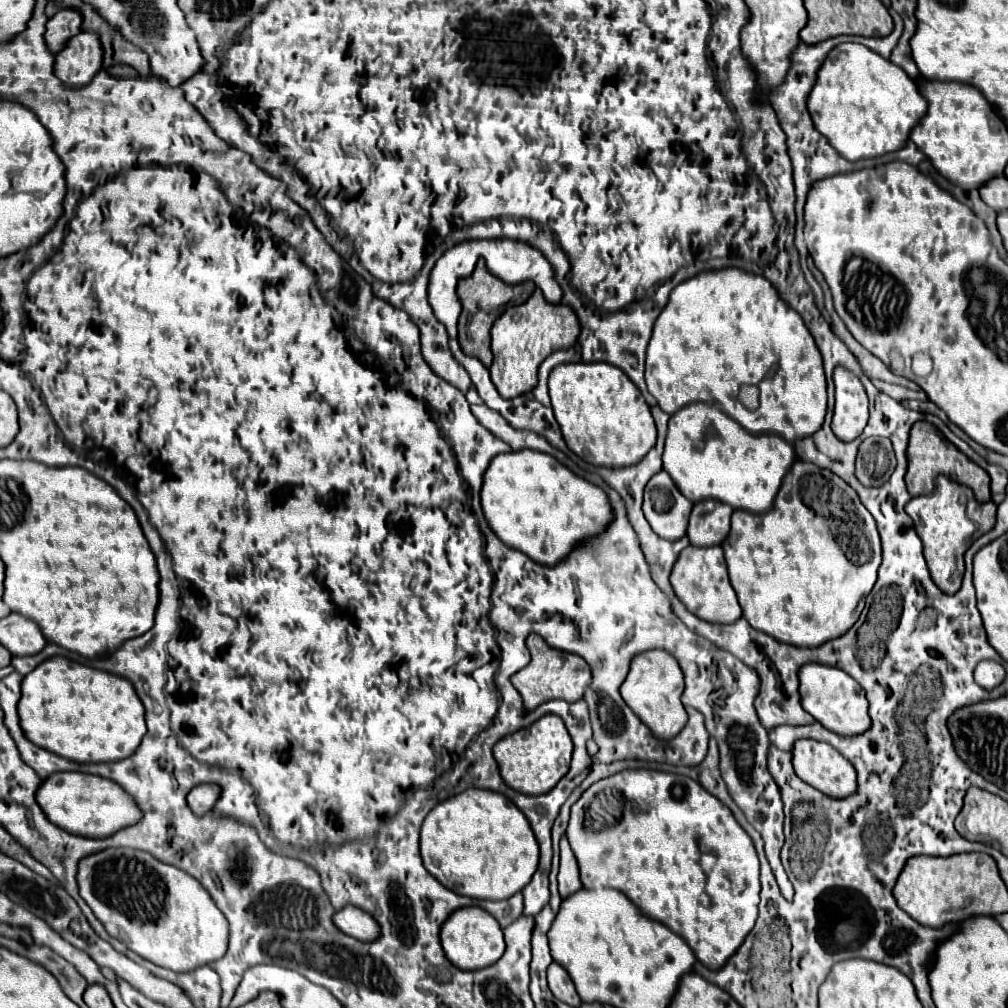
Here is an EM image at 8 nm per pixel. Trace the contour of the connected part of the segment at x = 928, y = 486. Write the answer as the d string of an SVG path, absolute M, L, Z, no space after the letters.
M917 421L911 427L909 433L909 445L907 445L907 475L905 475L905 483L907 489L913 497L917 495L929 495L933 491L933 483L937 475L945 475L957 483L963 483L967 487L973 489L975 499L979 503L985 503L991 499L991 491L989 491L989 475L975 465L969 457L965 457L953 443L949 443L945 437L941 437L939 433L935 433L937 429L925 421Z

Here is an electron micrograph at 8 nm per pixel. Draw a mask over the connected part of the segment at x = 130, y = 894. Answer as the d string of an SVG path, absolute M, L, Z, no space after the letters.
M125 847L99 851L89 859L81 859L77 881L79 895L93 909L107 933L121 943L125 941L131 951L159 967L171 969L175 973L189 973L219 961L229 949L229 923L203 885L189 873L175 869L173 865L165 865L145 851Z

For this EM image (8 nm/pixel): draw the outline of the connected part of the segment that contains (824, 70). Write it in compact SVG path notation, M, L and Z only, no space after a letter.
M843 43L839 45L839 49L835 47L829 53L829 57L825 59L823 67L817 73L817 83L809 95L807 107L815 123L815 129L821 135L825 135L829 143L849 161L873 159L873 157L903 149L905 143L909 141L913 127L927 113L927 101L919 93L917 81L911 79L901 67L883 59L875 51L861 47L859 43Z

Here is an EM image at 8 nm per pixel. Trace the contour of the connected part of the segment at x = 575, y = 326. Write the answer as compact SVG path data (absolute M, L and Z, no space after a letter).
M535 293L517 307L509 307L491 327L491 351L493 363L489 367L491 379L503 399L513 399L529 393L537 385L537 369L547 355L557 349L573 347L579 337L579 323L567 305L551 305L543 299L543 293Z

